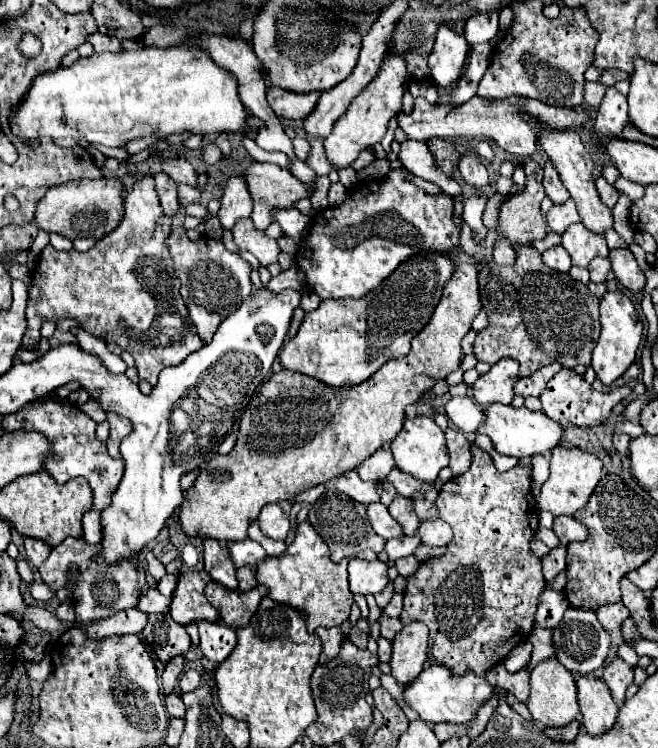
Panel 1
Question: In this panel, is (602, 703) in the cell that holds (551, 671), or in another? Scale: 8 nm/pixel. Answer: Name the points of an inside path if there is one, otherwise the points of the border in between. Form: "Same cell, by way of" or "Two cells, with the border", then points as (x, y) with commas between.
Two cells, with the border (576, 676), (575, 681), (578, 687), (578, 702), (580, 705), (581, 714)

